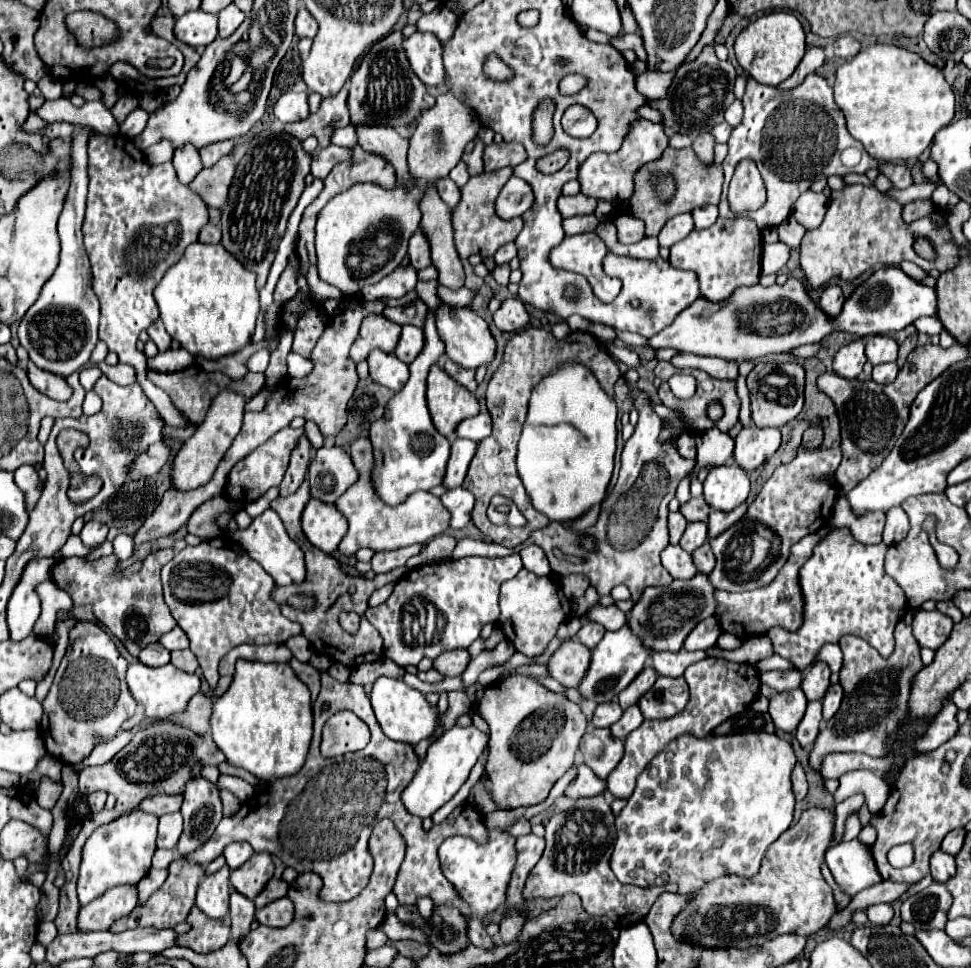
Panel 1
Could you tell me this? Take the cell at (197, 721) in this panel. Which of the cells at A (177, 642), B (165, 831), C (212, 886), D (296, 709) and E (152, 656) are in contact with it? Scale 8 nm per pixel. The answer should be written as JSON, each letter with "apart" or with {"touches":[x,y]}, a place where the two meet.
{"A":"apart","B":"apart","C":"apart","D":{"touches":[211,715]},"E":"apart"}

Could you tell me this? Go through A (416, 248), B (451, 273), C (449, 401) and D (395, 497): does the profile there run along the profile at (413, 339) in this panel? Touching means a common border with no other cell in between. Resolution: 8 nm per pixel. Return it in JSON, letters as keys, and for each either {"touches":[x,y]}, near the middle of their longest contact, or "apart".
{"A":"apart","B":"apart","C":"apart","D":{"touches":[421,350]}}

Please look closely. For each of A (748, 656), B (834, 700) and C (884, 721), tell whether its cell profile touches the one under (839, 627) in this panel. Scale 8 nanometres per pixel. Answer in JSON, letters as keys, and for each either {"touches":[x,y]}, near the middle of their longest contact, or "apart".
{"A":{"touches":[771,643]},"B":"apart","C":{"touches":[871,644]}}

